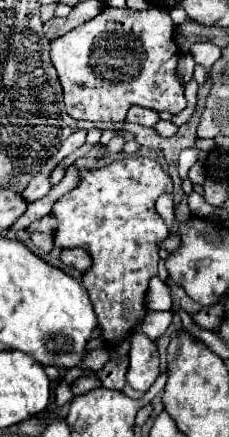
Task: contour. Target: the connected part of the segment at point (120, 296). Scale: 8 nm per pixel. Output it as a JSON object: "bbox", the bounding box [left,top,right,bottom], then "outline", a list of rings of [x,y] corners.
{"bbox":[53,157,173,347],"outline":[[[127,157],[113,161],[111,165],[97,171],[83,169],[79,187],[63,195],[53,205],[53,213],[59,221],[55,231],[55,245],[61,249],[81,247],[93,259],[93,265],[83,273],[83,287],[89,293],[93,311],[97,315],[97,327],[101,329],[101,339],[107,343],[107,347],[117,347],[125,337],[133,335],[147,313],[145,295],[149,289],[149,279],[157,275],[157,243],[169,235],[165,221],[155,211],[155,201],[165,191],[173,191],[173,185],[157,161],[149,157]]]}

